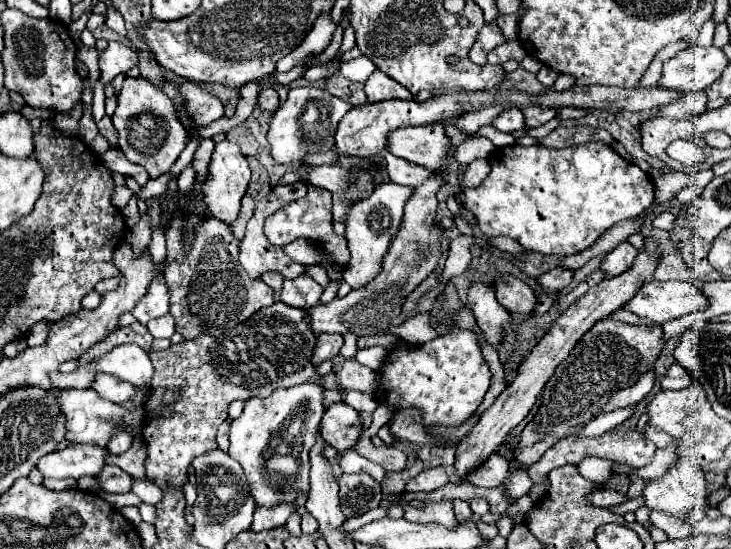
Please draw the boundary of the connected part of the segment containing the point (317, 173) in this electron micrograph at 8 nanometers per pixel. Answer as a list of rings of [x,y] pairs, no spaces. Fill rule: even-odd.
[[[312,167],[302,173],[302,181],[328,189],[334,197],[334,231],[344,235],[344,217],[359,201],[368,198],[374,189],[374,181],[380,177],[378,169],[354,169],[346,171],[342,167]]]

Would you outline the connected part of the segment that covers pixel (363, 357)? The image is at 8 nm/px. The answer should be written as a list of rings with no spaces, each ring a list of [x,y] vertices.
[[[373,346],[358,350],[355,359],[359,363],[368,366],[372,370],[376,371],[380,368],[380,365],[384,363],[386,355],[387,355],[387,350],[385,348],[383,348],[382,346]]]

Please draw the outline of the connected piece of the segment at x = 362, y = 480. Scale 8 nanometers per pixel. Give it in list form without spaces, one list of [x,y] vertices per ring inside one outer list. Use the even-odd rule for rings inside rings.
[[[366,473],[356,475],[342,475],[338,479],[340,485],[340,505],[344,507],[346,517],[358,517],[366,511],[378,507],[382,499],[382,489]]]

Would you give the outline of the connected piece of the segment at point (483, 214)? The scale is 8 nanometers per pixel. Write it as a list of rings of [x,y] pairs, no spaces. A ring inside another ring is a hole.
[[[584,143],[584,145],[578,145],[578,147],[566,147],[566,149],[550,149],[550,147],[544,147],[544,145],[532,145],[532,147],[522,147],[522,145],[510,145],[510,147],[502,147],[502,149],[494,149],[488,157],[490,161],[490,173],[488,177],[482,181],[480,187],[476,189],[464,189],[464,193],[458,197],[458,201],[462,201],[462,205],[466,209],[470,209],[476,219],[478,219],[478,227],[480,231],[486,235],[486,237],[496,237],[496,235],[506,235],[506,237],[512,237],[516,239],[522,247],[526,249],[532,249],[532,251],[540,251],[540,253],[546,253],[546,255],[556,255],[556,257],[568,257],[572,253],[580,253],[584,249],[588,249],[606,229],[610,229],[612,225],[616,225],[618,221],[624,221],[624,219],[634,219],[636,215],[640,215],[642,211],[646,211],[652,201],[654,201],[654,183],[652,183],[652,177],[648,173],[644,173],[638,165],[622,159],[612,147],[604,145],[604,143]]]

